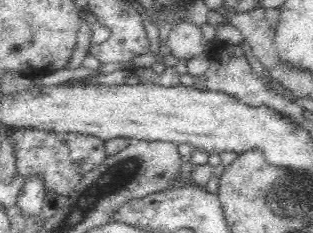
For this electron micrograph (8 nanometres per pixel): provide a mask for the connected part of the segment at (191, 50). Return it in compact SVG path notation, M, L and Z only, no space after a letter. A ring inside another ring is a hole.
M176 22L168 34L166 45L171 49L171 56L178 59L190 59L202 56L208 41L201 33L201 27L191 22Z

